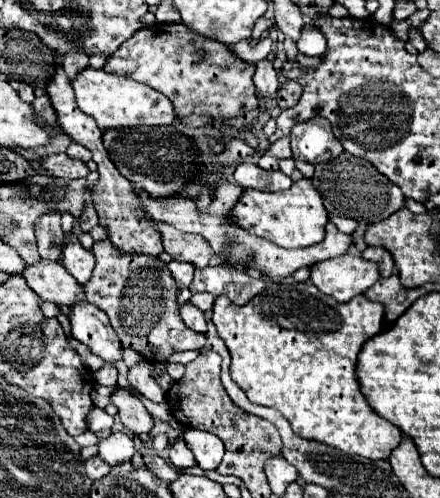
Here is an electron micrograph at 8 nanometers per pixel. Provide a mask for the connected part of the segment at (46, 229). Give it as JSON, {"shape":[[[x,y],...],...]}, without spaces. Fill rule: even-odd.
{"shape":[[[46,213],[36,223],[36,239],[38,239],[38,253],[42,259],[60,261],[60,245],[64,241],[64,231],[60,227],[58,213]]]}

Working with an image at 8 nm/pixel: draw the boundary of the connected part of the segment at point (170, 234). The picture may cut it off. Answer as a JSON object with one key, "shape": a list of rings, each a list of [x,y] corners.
{"shape":[[[166,223],[160,225],[160,231],[162,231],[162,241],[164,241],[164,251],[174,261],[186,261],[186,263],[192,263],[196,269],[200,269],[200,267],[206,267],[214,255],[210,245],[198,235],[180,233],[172,225],[166,225]]]}

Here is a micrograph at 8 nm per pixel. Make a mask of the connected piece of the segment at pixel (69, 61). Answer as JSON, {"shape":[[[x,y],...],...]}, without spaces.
{"shape":[[[68,51],[68,55],[64,55],[62,65],[68,77],[72,79],[72,75],[78,75],[84,67],[88,67],[88,55],[84,51]]]}

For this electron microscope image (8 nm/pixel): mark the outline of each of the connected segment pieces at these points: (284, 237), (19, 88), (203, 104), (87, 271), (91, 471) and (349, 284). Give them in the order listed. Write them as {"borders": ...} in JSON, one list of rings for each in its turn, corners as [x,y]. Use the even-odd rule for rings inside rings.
{"borders":[[[[298,179],[288,191],[264,193],[256,189],[246,189],[234,209],[230,211],[232,225],[246,229],[252,235],[270,239],[280,247],[310,247],[324,239],[324,227],[328,223],[328,211],[320,199],[320,193],[310,179]]],[[[10,81],[10,85],[12,85],[14,91],[20,95],[22,101],[26,101],[26,103],[32,103],[32,101],[34,101],[34,89],[32,89],[30,85],[26,85],[26,83],[22,83],[22,81]]],[[[156,23],[144,27],[116,51],[104,71],[140,81],[166,95],[176,115],[208,115],[214,121],[244,115],[258,107],[254,95],[254,65],[236,59],[230,49],[214,39],[202,37],[182,23]]],[[[72,235],[66,241],[64,247],[64,255],[62,255],[62,265],[72,273],[72,277],[84,285],[90,281],[92,277],[92,269],[94,269],[94,255],[92,251],[86,251],[78,239]]],[[[92,457],[92,459],[84,461],[84,467],[86,467],[86,475],[88,475],[92,481],[102,479],[102,477],[108,475],[108,471],[110,471],[110,465],[108,465],[104,459],[100,459],[100,457]]],[[[342,255],[336,259],[312,265],[310,281],[326,295],[344,303],[354,295],[368,291],[380,279],[378,263],[356,255]]]]}

